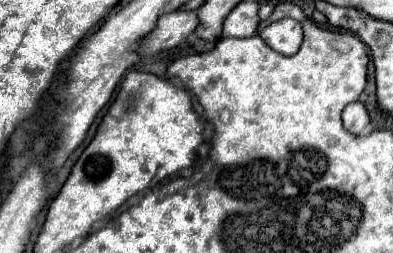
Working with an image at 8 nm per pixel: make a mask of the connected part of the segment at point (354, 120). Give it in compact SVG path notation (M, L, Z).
M353 102L343 110L343 126L353 136L365 136L373 131L370 117L361 102Z

